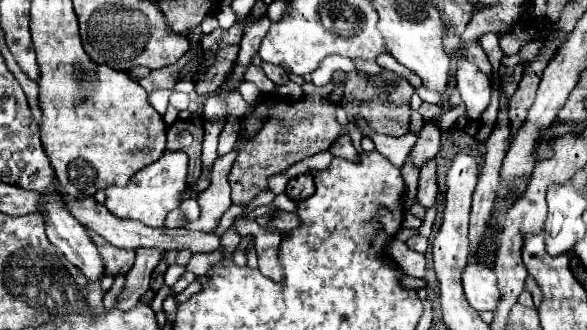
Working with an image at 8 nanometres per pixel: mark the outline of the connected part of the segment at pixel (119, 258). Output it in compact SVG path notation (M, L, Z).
M88 231L92 241L96 243L98 253L102 253L104 261L104 275L118 275L118 273L128 273L134 263L134 251L132 249L120 249L112 247L112 243L102 241L94 231Z

